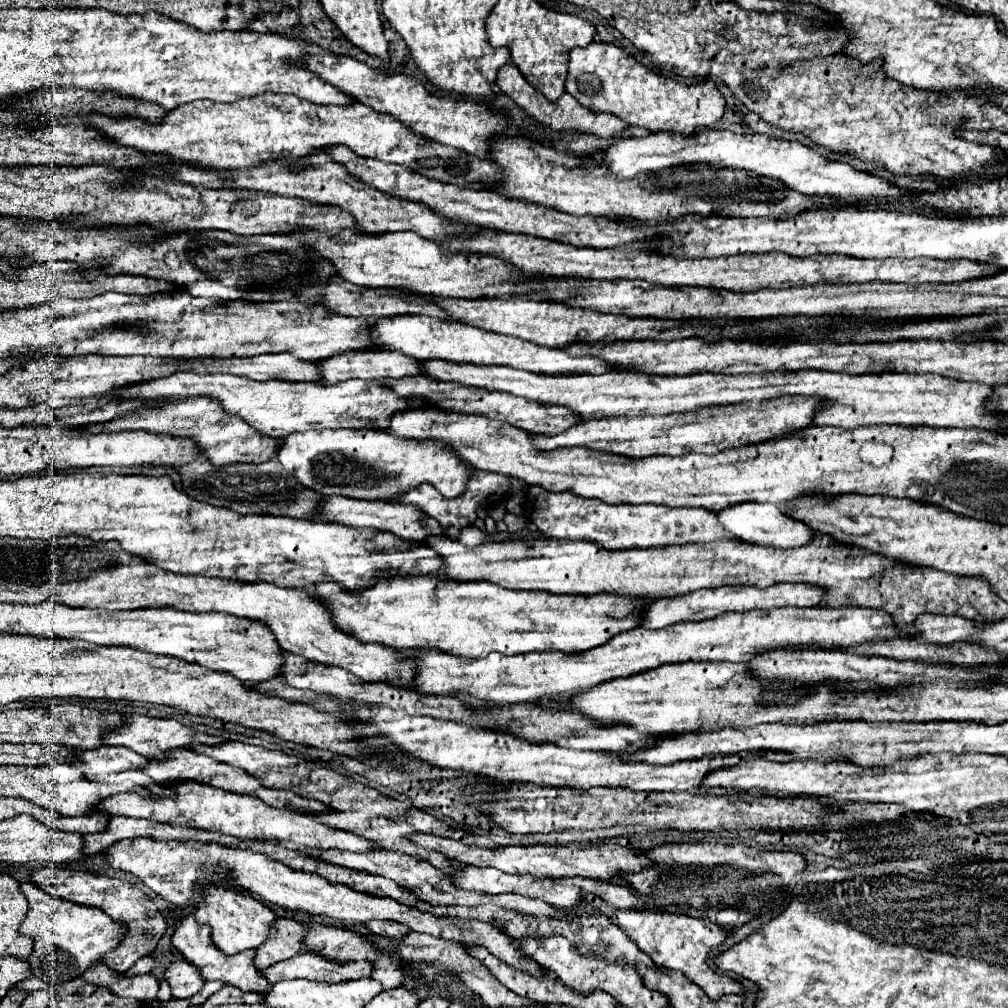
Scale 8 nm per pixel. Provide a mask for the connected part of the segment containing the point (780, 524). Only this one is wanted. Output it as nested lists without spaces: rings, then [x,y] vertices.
[[[744,502],[738,506],[730,506],[726,510],[716,512],[716,516],[722,520],[722,526],[726,530],[730,530],[730,534],[738,540],[750,542],[750,544],[762,544],[762,546],[776,546],[776,548],[794,548],[794,546],[802,546],[808,540],[812,540],[812,530],[790,518],[784,516],[782,510],[774,504],[754,504],[754,502]]]

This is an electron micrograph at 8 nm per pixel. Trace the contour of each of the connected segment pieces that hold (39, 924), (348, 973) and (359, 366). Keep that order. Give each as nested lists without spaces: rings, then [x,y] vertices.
[[[30,882],[20,888],[28,898],[28,914],[20,924],[20,932],[34,940],[34,952],[28,958],[28,964],[32,974],[50,986],[60,986],[80,978],[88,968],[100,964],[102,956],[114,950],[126,934],[124,922],[112,920],[98,908],[56,900]]]
[[[298,954],[294,958],[268,966],[266,970],[262,970],[262,976],[270,982],[270,986],[274,986],[280,980],[294,980],[294,978],[338,984],[338,982],[346,982],[346,980],[366,978],[366,976],[370,976],[370,972],[372,972],[370,962],[336,964],[336,962],[330,962],[316,954]]]
[[[366,350],[346,352],[320,362],[322,380],[320,384],[338,384],[350,378],[382,380],[402,378],[410,374],[426,374],[422,362],[394,350]]]

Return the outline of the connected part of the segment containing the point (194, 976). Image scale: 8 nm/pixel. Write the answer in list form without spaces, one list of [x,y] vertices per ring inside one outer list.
[[[188,960],[172,962],[170,968],[166,970],[164,978],[170,984],[172,998],[190,998],[204,986],[204,980],[202,980],[198,968],[194,964],[190,964]]]

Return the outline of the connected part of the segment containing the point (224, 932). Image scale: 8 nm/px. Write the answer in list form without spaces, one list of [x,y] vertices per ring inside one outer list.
[[[216,884],[204,886],[196,906],[198,906],[194,912],[196,920],[210,926],[210,936],[224,954],[238,954],[242,950],[260,946],[268,938],[270,924],[276,918],[276,914],[264,902],[252,898],[250,894],[242,894],[232,886],[216,886]]]

